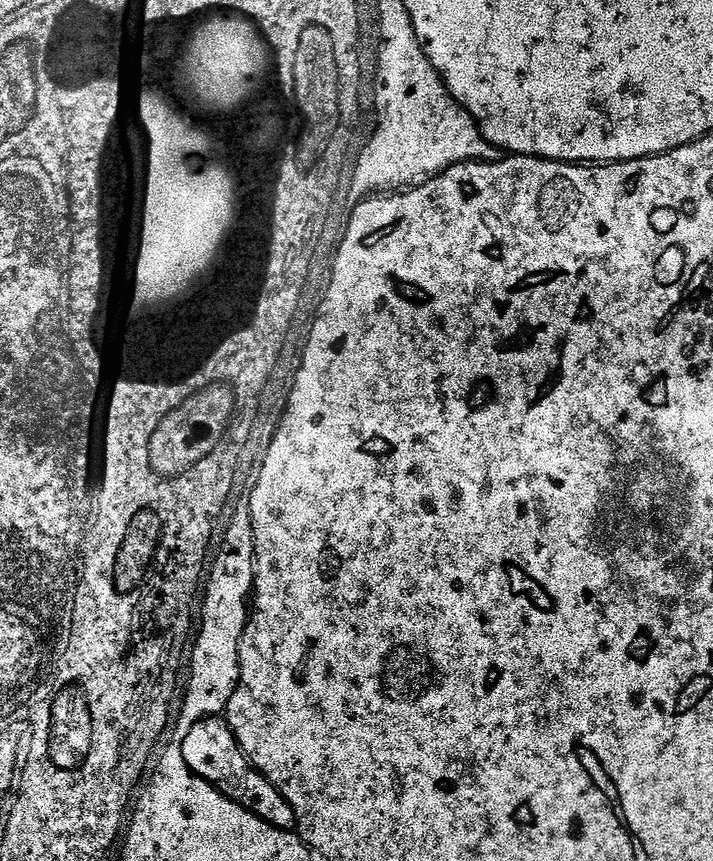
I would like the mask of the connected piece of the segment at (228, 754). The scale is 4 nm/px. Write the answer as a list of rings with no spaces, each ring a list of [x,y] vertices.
[[[218,718],[209,721],[206,727],[208,727],[208,741],[205,742],[204,748],[192,748],[189,752],[187,749],[186,759],[189,769],[203,776],[206,782],[210,782],[219,795],[238,802],[258,818],[270,822],[276,828],[295,829],[294,810],[281,792],[261,774],[260,769],[250,763],[240,749],[235,734],[228,727],[227,719]]]

